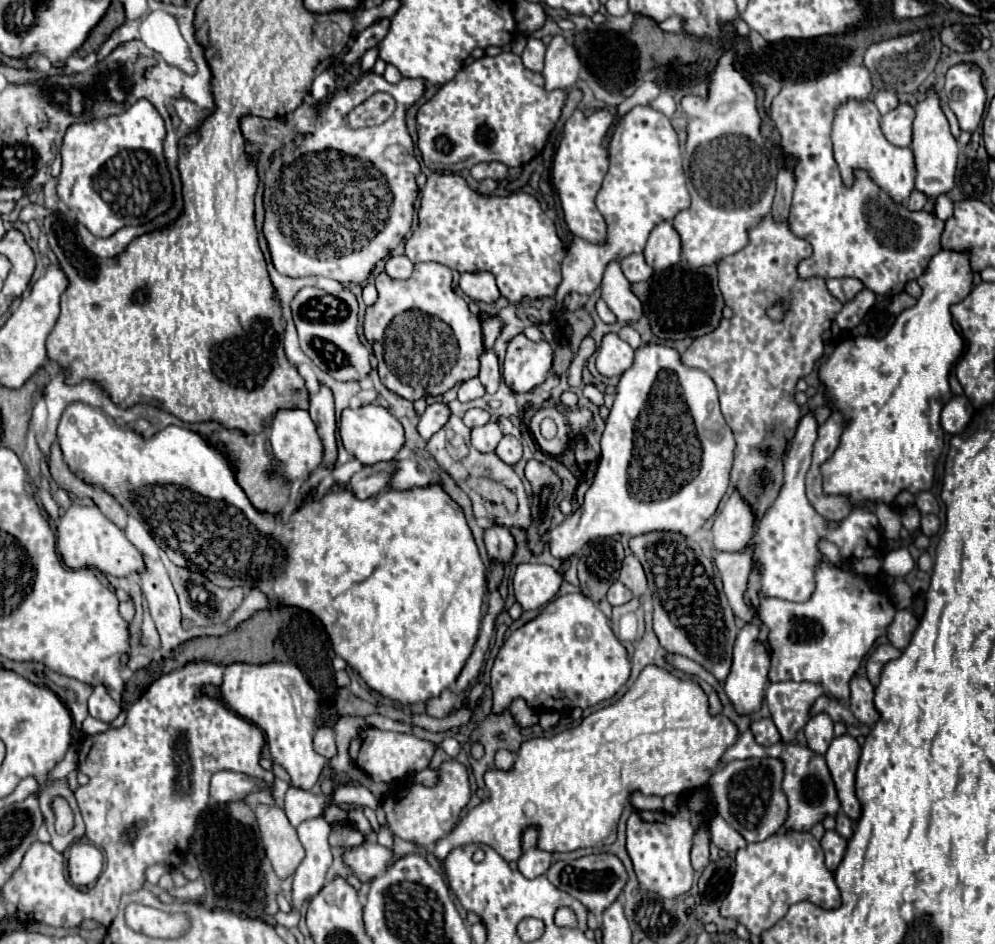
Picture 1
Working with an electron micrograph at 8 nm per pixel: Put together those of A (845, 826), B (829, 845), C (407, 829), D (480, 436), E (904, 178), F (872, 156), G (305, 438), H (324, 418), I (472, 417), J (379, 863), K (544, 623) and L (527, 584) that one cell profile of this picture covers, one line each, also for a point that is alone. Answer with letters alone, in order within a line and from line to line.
A
B
C
D
E F
G
H
I
J
K
L

